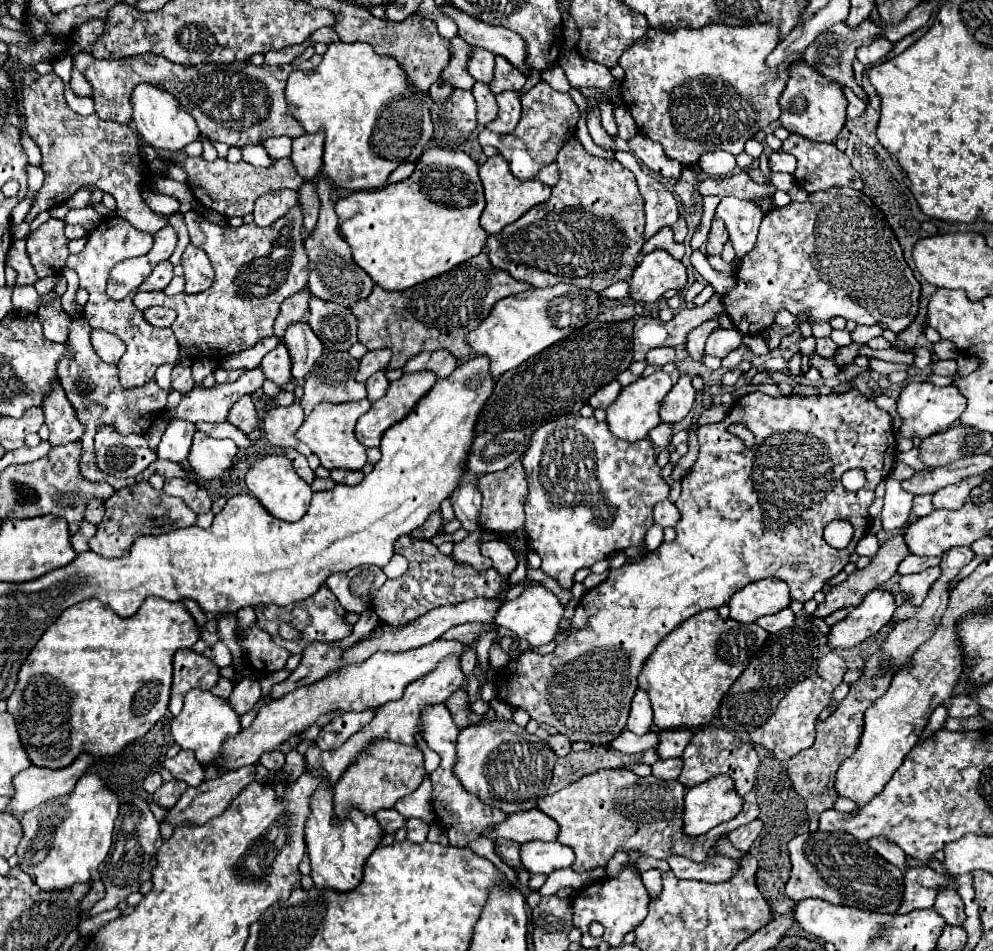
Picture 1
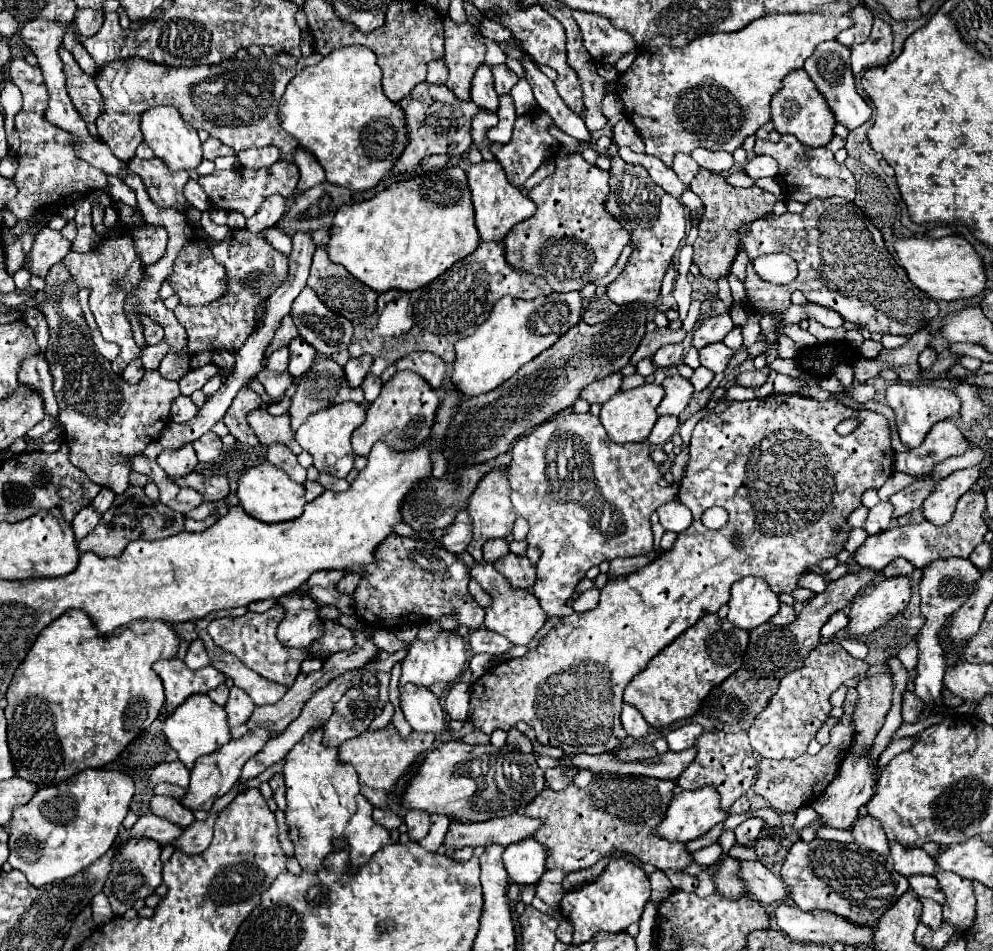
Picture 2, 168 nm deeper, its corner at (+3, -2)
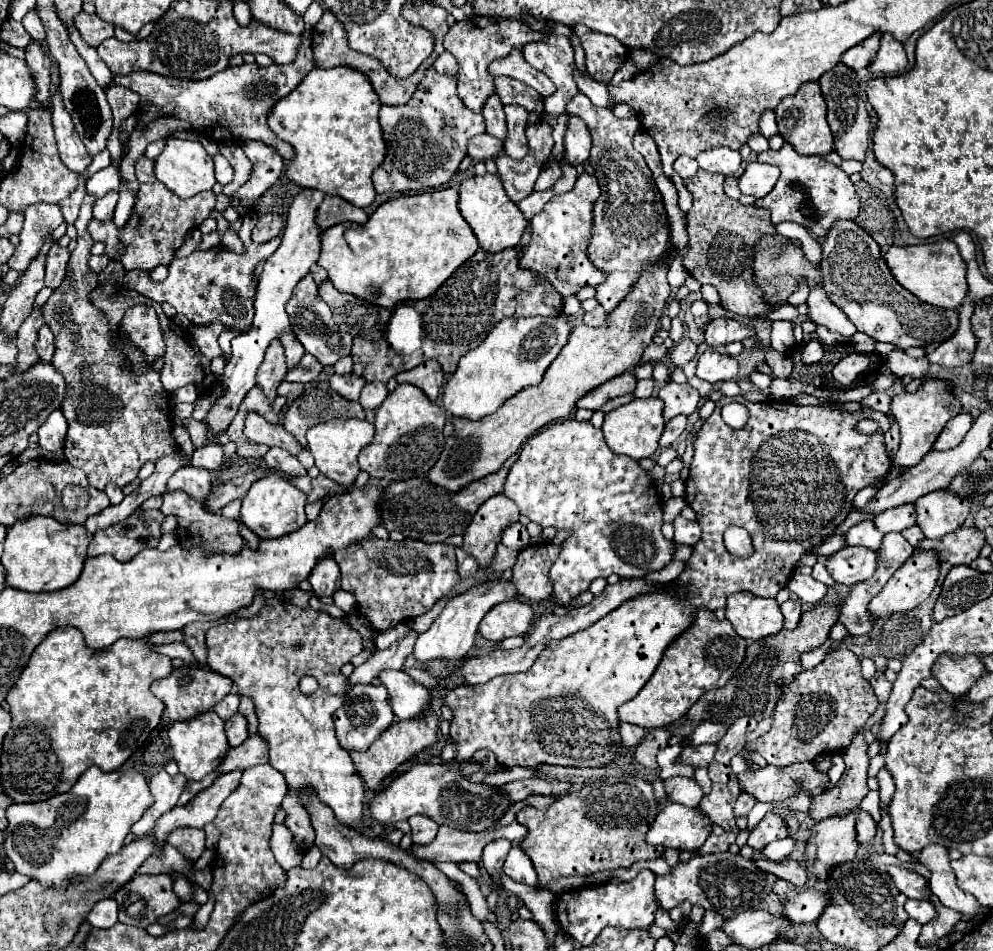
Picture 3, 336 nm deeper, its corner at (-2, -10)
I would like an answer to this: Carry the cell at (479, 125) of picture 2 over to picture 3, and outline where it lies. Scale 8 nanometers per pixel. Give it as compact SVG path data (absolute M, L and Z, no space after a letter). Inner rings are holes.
M482 133L478 137L472 137L468 143L468 155L474 161L488 161L488 159L496 159L502 151L502 141L494 139L488 133Z

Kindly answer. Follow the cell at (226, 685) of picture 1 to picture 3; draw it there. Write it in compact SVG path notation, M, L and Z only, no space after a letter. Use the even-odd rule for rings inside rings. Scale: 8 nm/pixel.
M230 693L230 695L226 695L220 703L216 703L214 707L212 707L212 711L220 717L220 719L224 719L224 721L228 721L236 711L238 711L238 703L240 703L240 699L238 699L238 695L234 695L234 693Z

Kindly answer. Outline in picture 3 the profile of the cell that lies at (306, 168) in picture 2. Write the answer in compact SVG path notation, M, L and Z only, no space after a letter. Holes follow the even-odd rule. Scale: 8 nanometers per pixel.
M302 189L294 197L294 201L288 209L282 243L274 251L274 255L270 255L270 259L266 259L264 271L260 275L258 293L256 293L256 299L254 299L254 307L256 307L254 323L252 323L248 333L232 339L232 359L228 361L224 375L222 375L222 381L220 381L222 395L214 401L214 405L210 407L210 411L204 419L204 423L208 427L206 443L218 443L216 437L228 429L228 425L232 423L242 399L256 385L256 381L254 381L256 369L262 363L262 355L264 355L266 347L270 345L270 341L276 339L282 331L290 331L290 321L286 319L286 303L288 303L296 283L308 273L310 265L316 263L318 257L320 257L320 227L316 223L316 211L318 211L322 199L324 199L322 191Z

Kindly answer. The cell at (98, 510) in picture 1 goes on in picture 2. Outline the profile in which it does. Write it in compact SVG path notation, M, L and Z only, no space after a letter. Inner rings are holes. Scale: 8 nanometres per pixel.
M103 489L103 491L93 499L91 507L93 507L97 513L105 513L105 511L107 511L107 507L113 503L113 497L115 497L115 493L113 493L113 491Z

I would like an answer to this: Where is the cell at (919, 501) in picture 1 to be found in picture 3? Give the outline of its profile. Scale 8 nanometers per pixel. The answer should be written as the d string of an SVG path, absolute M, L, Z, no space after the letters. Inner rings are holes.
M914 525L914 527L910 527L910 529L906 529L906 531L902 531L902 535L906 537L906 541L916 549L918 547L918 543L924 539L924 533L920 531L920 527L918 525Z

